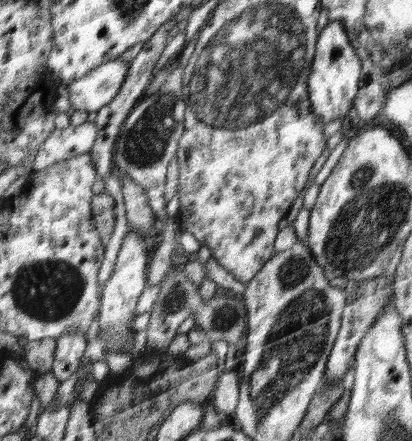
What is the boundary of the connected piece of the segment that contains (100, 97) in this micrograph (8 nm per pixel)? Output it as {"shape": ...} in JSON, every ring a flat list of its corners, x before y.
{"shape":[[110,59,76,80,70,87,64,87,68,92,71,108,88,113,103,110,119,94,131,64,120,59]]}

